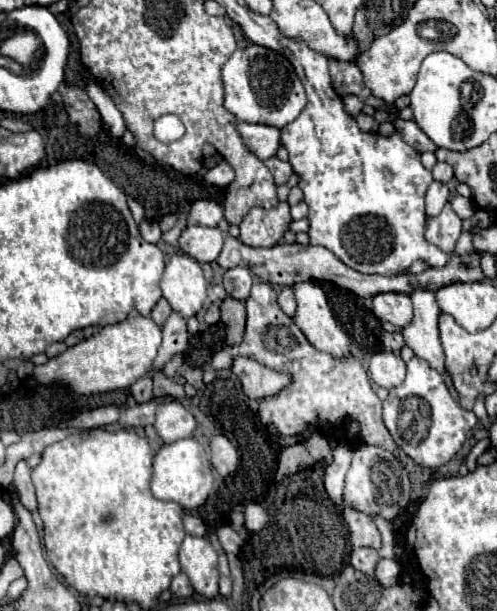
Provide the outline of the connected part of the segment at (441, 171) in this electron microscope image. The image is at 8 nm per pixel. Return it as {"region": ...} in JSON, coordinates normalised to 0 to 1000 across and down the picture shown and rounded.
{"region":[[[879,265],[879,268],[871,272],[867,285],[871,285],[871,291],[875,291],[875,295],[895,298],[895,301],[899,301],[903,295],[911,295],[911,275],[907,275],[903,268],[895,268],[895,265]]]}

